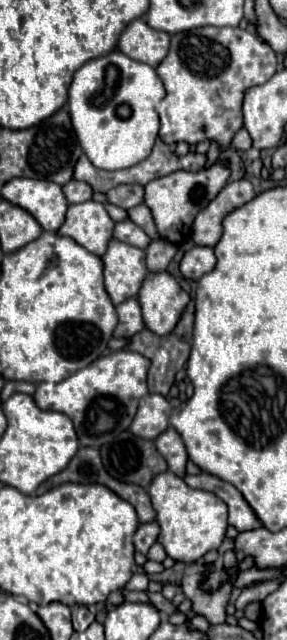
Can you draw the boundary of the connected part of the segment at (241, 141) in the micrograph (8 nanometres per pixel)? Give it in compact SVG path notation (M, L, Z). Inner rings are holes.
M241 128L237 134L235 134L235 138L233 138L233 148L235 150L249 150L251 148L251 144L253 144L253 140L251 140L251 136L249 136L249 132L245 130L245 128Z

